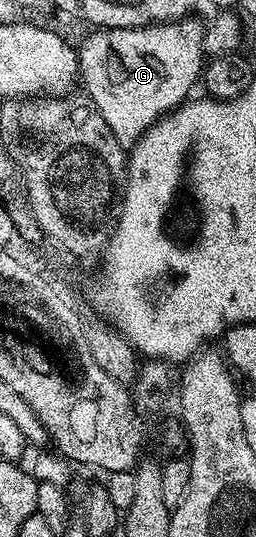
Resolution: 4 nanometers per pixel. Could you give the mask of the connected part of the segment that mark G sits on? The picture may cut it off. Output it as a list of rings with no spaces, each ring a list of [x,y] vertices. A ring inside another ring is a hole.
[[[184,18],[169,24],[147,24],[144,28],[100,28],[92,31],[93,34],[84,40],[83,45],[78,45],[79,76],[81,84],[87,87],[85,95],[101,114],[101,118],[105,118],[105,126],[109,126],[119,144],[134,146],[155,125],[156,120],[184,103],[192,95],[191,87],[200,83],[205,65],[205,24],[195,19]]]

